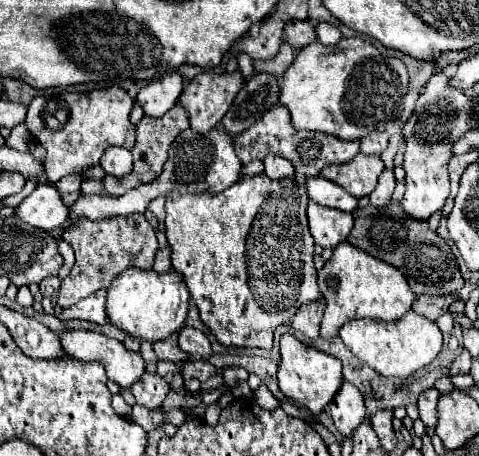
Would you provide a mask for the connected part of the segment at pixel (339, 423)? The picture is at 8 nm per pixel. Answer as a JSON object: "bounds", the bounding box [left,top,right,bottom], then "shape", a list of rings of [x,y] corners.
{"bounds":[329,382,367,436],"shape":[[[343,382],[343,386],[339,388],[339,394],[335,394],[333,402],[329,404],[329,410],[337,430],[343,436],[351,436],[353,430],[367,418],[363,396],[349,382]]]}

